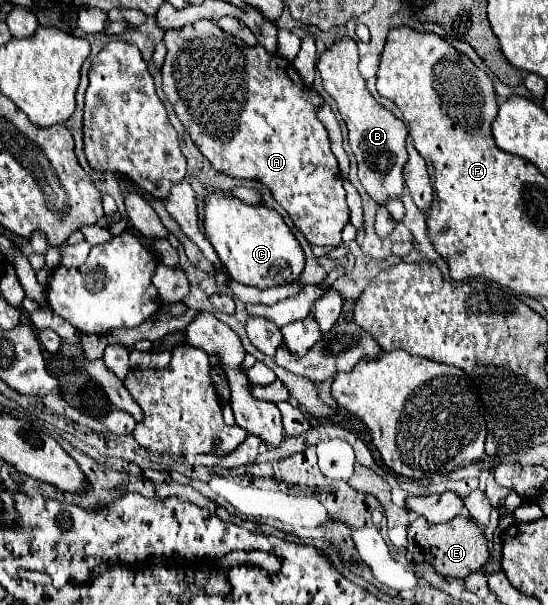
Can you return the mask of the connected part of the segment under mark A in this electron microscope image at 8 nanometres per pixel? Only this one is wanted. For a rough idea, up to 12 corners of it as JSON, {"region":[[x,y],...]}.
{"region":[[213,21],[165,31],[199,151],[341,245],[339,165],[293,63]]}

